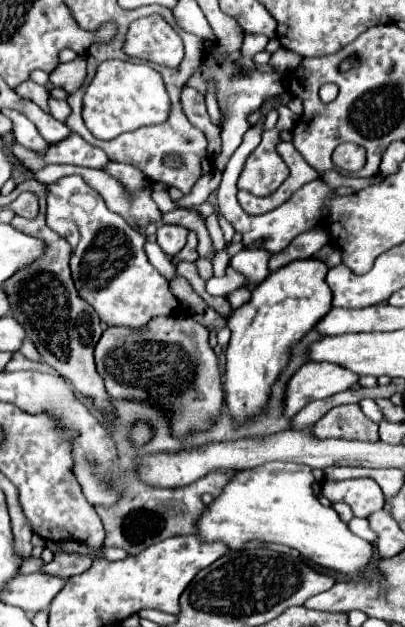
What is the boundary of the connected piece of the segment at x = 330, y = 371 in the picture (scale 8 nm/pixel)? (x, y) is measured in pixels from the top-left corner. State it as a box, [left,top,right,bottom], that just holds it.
[284,363,358,417]

